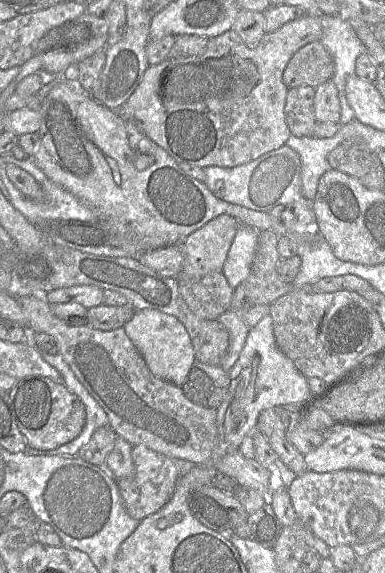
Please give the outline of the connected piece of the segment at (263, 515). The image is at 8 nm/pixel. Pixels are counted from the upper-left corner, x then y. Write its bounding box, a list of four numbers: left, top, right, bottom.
[248,500,283,549]

